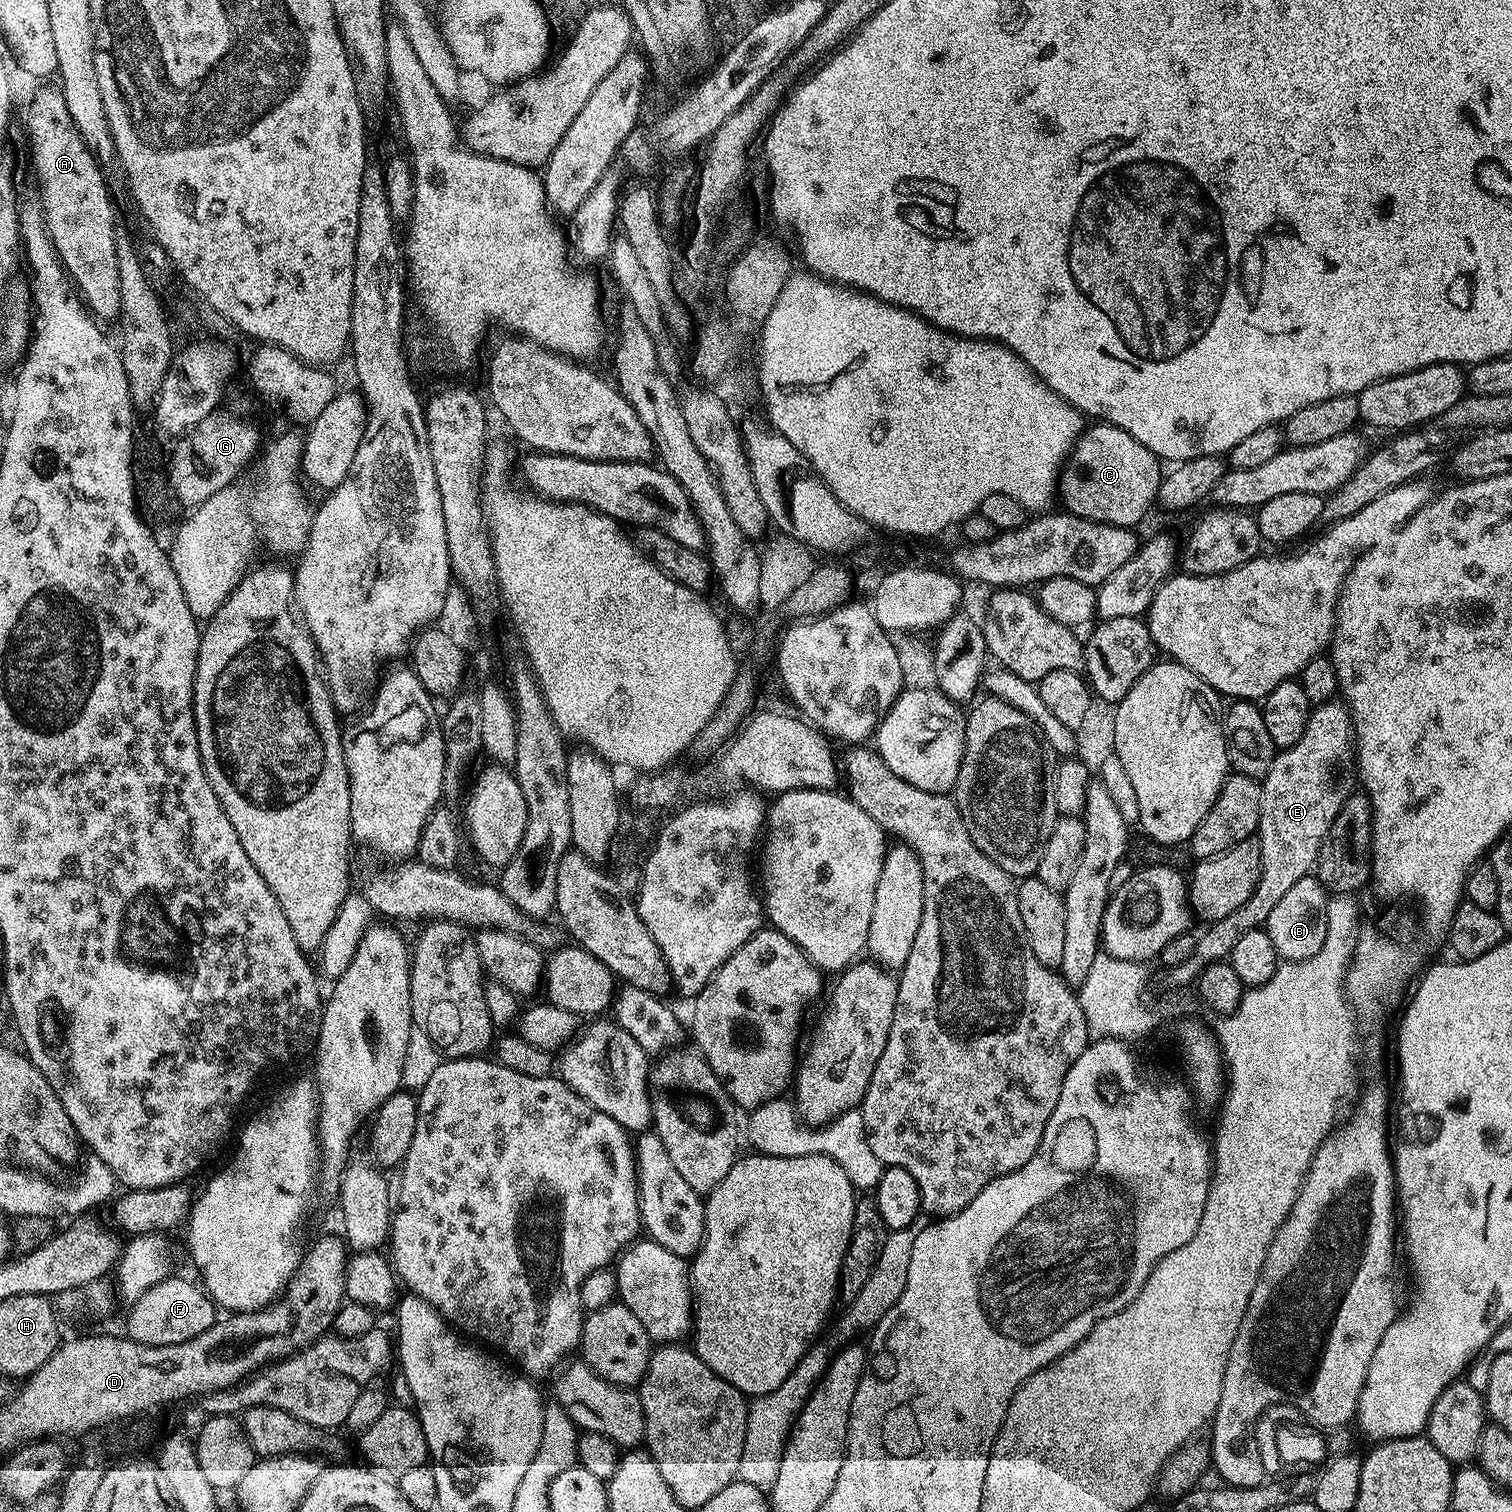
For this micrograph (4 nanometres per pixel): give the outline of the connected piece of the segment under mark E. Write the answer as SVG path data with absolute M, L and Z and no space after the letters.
M1329 702L1309 711L1306 730L1302 730L1302 738L1294 742L1294 746L1277 751L1270 770L1264 775L1260 784L1260 880L1256 884L1254 894L1234 914L1226 914L1226 918L1211 921L1204 933L1196 936L1196 964L1218 964L1227 961L1232 955L1234 946L1238 946L1242 934L1263 929L1270 918L1270 910L1286 895L1286 890L1298 882L1298 878L1309 875L1315 869L1319 847L1322 846L1331 823L1343 810L1345 801L1350 796L1348 790L1348 768L1350 772L1350 755L1353 745L1351 717L1347 709L1338 702Z

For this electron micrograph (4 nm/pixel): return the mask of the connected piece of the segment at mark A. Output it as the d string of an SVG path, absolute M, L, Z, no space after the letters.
M59 87L40 88L33 94L32 101L28 104L28 140L32 143L32 164L36 167L36 180L40 183L40 196L44 199L44 224L48 227L46 235L63 267L74 277L87 307L97 317L115 321L120 315L118 263L114 250L114 232L118 218L112 210L112 198L104 182L105 171L89 141L80 133Z

